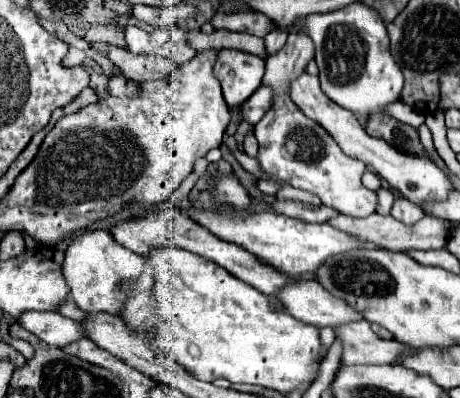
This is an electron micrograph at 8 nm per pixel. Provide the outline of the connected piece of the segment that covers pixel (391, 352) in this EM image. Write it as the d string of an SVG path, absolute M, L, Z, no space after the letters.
M366 320L340 324L334 334L342 342L342 364L394 364L402 354L412 352L410 346L398 340L378 338Z

